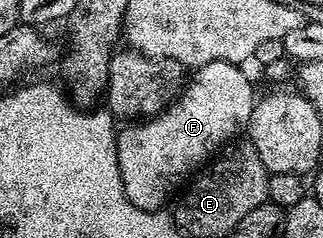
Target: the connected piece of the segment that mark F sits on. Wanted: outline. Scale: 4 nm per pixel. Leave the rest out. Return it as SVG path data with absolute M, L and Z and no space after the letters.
M221 60L204 64L191 73L180 95L163 112L129 123L117 131L118 170L126 198L130 198L134 206L147 212L163 209L168 195L176 187L179 189L205 161L236 138L231 136L239 132L241 135L247 129L254 95L244 70L241 65Z

